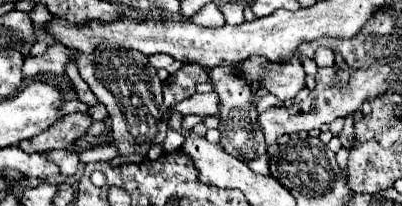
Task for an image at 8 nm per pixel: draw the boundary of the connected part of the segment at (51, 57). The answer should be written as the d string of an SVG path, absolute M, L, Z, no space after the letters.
M52 43L46 53L42 55L26 55L24 57L24 67L22 73L28 77L34 77L38 73L64 73L66 63L74 59L74 53L64 47L62 43Z

